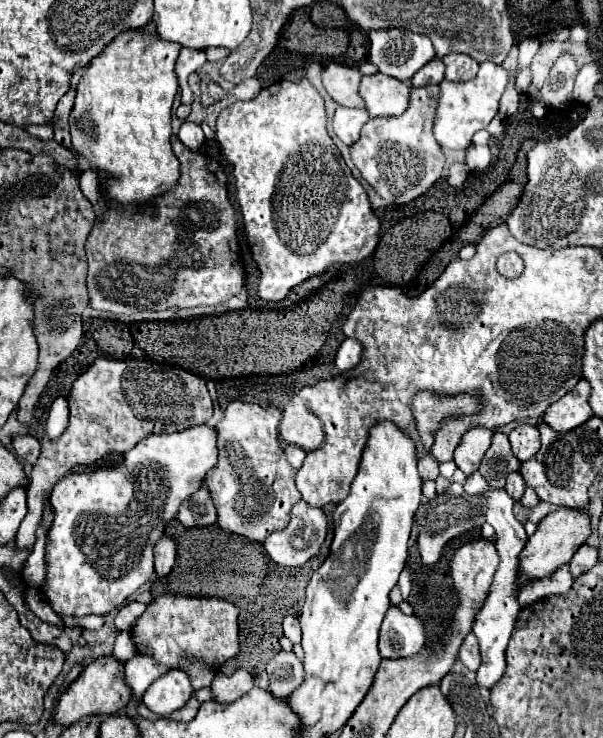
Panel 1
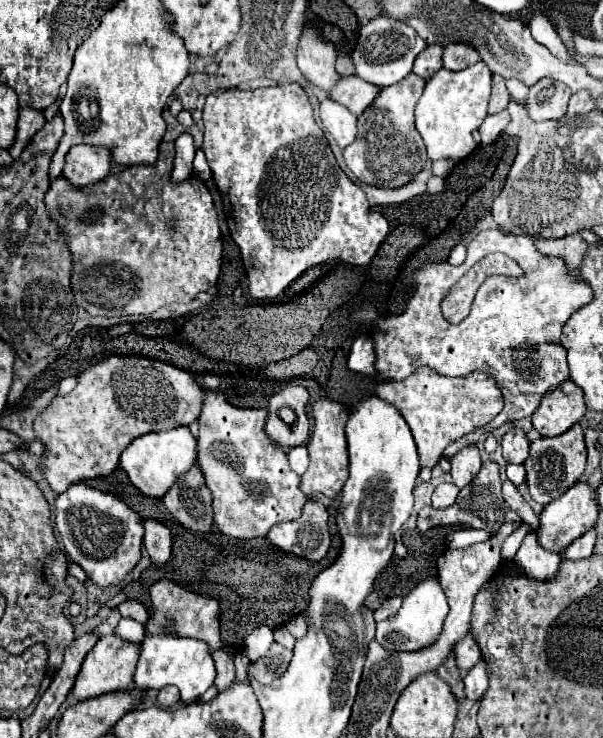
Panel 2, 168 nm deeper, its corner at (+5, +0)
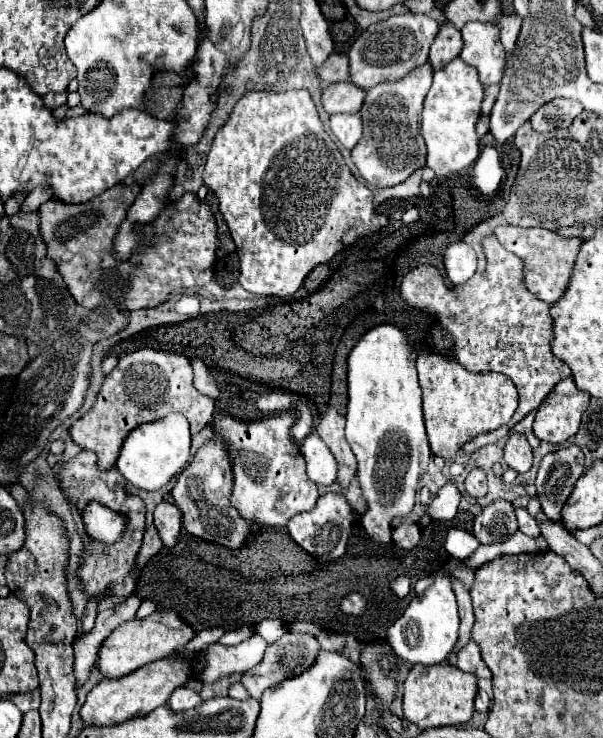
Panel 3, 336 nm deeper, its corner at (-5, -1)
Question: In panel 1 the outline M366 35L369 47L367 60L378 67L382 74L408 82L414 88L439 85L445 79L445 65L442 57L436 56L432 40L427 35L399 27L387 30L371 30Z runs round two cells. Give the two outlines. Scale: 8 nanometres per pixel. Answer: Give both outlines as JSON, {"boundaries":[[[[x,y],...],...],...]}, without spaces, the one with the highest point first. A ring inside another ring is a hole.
{"boundaries":[[[[394,27],[387,30],[371,30],[366,35],[369,47],[367,60],[378,67],[382,74],[393,76],[400,81],[408,82],[411,80],[420,68],[430,63],[430,60],[436,56],[430,37],[415,33],[415,31]]],[[[435,56],[430,63],[425,64],[417,74],[408,81],[411,87],[422,88],[424,86],[439,85],[445,79],[445,65],[442,57]]]]}

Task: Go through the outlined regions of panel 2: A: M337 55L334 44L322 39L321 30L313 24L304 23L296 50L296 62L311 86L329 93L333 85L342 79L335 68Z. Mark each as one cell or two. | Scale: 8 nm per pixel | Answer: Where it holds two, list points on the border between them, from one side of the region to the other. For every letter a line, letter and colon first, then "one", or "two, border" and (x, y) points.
A: one

